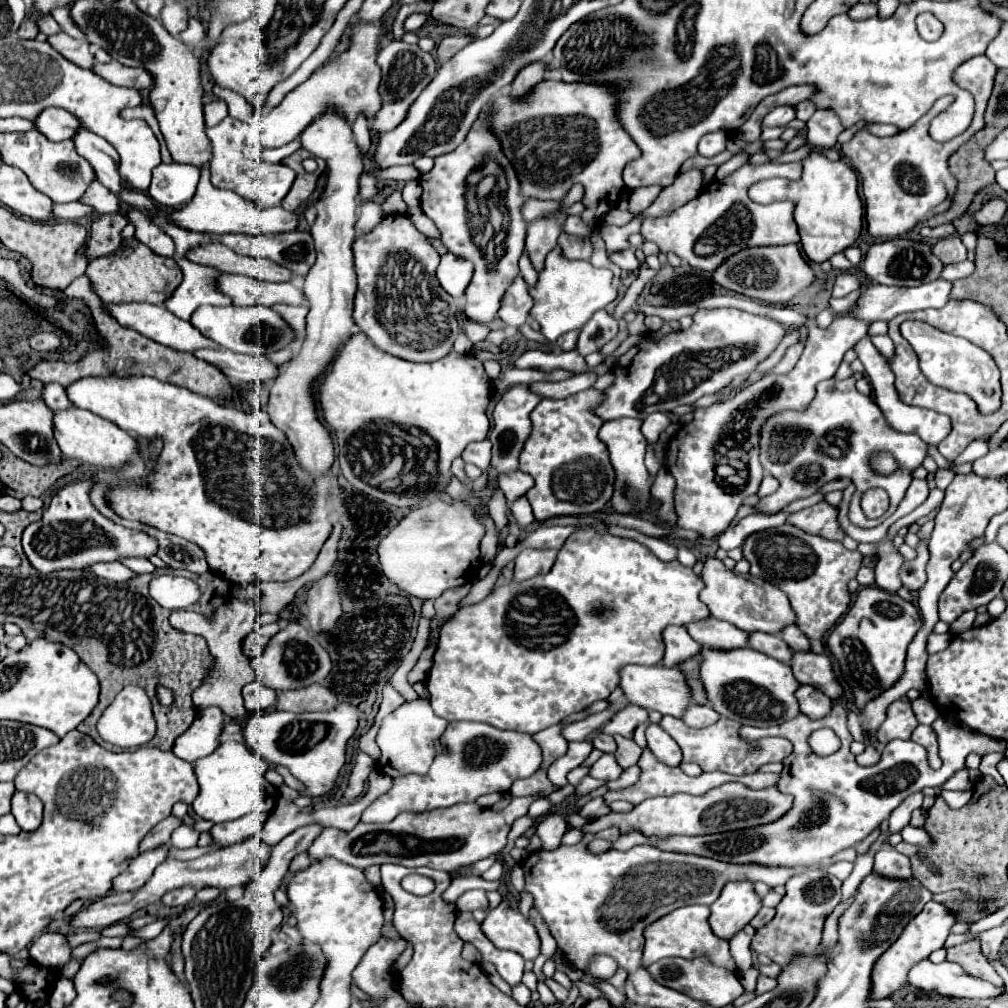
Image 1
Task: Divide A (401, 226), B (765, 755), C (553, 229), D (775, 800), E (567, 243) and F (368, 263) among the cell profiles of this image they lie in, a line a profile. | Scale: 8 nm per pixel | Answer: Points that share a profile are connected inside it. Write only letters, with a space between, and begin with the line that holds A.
A F
B
C
D
E

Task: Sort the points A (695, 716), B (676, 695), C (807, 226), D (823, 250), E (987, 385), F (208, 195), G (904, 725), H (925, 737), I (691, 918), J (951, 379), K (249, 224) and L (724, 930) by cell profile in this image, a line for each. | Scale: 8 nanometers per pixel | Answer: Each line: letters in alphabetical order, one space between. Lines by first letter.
A
B
C D
E J
F K
G
H
I
L

